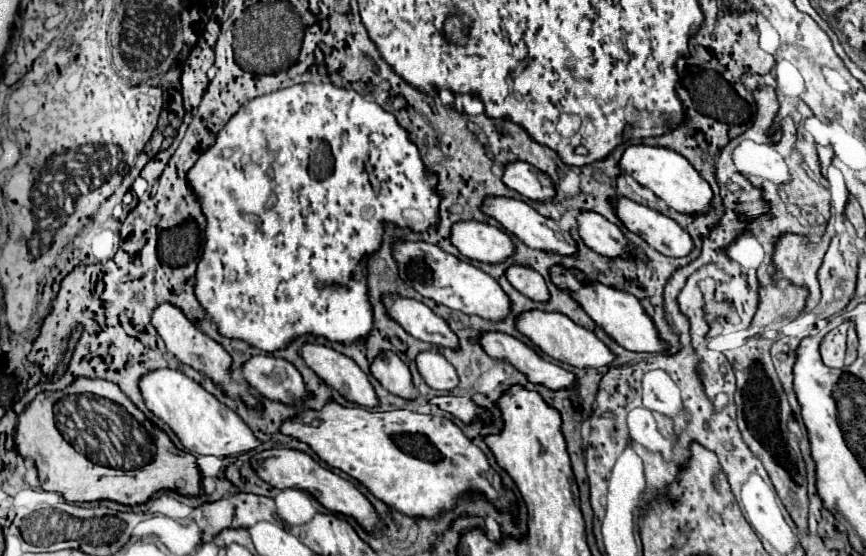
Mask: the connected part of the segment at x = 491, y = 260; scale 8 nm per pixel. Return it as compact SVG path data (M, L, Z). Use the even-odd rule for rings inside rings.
M458 222L452 226L452 244L462 256L484 264L500 264L514 254L512 238L484 222Z

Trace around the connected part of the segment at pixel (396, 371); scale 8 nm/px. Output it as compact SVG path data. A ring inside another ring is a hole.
M382 354L372 364L372 376L390 392L406 400L416 398L416 388L412 382L412 374L396 354Z

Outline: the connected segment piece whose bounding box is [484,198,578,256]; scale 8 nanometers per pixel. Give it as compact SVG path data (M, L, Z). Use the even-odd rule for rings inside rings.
M486 198L484 200L484 212L492 218L496 218L510 234L520 238L526 246L534 250L544 250L550 254L560 254L560 256L574 256L578 252L578 244L570 236L570 232L564 232L554 220L540 216L532 206L526 202L514 200L514 198Z

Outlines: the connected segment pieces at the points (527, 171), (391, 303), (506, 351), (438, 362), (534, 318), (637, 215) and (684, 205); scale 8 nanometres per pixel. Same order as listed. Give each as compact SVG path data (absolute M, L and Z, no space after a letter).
M512 162L504 168L504 184L534 202L550 202L556 196L556 186L548 174L526 162Z
M384 296L382 300L388 308L388 314L414 338L442 348L458 350L458 336L452 332L448 322L434 314L426 304L400 296Z
M488 332L480 338L480 344L492 358L508 360L514 368L518 368L532 384L542 384L550 390L568 390L576 386L576 376L562 366L540 358L532 348L524 346L518 338L508 334Z
M436 352L418 354L416 364L424 382L430 388L444 392L444 390L452 390L458 386L458 374L454 366L442 354L436 354Z
M542 310L524 312L516 320L516 326L520 326L520 332L524 336L528 336L546 356L560 360L564 364L570 364L574 368L602 368L602 366L610 366L616 360L616 356L610 352L610 348L592 330L576 326L564 314L542 312Z
M618 198L616 210L630 232L642 236L652 248L656 248L664 256L680 258L692 252L694 242L690 234L684 228L680 228L672 218L648 206L636 204L628 198Z
M628 146L620 166L624 166L626 174L630 174L634 180L638 180L642 186L650 188L658 198L662 198L672 210L690 214L690 216L702 216L712 210L712 188L710 184L692 168L692 164L676 154L674 150L664 148L652 148L652 146Z

